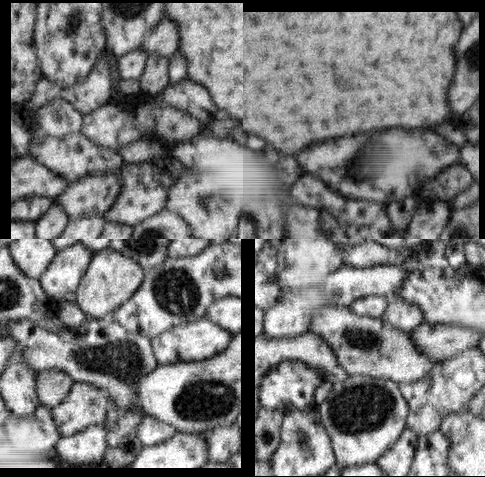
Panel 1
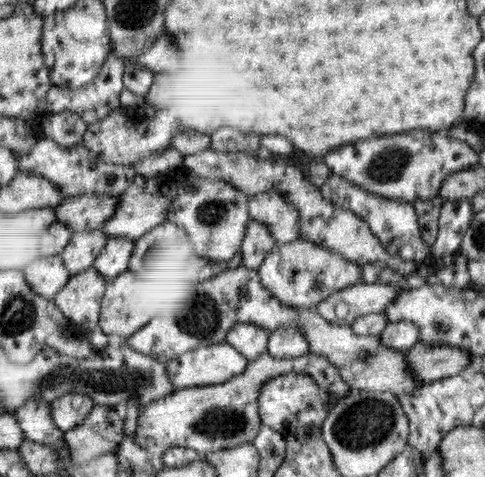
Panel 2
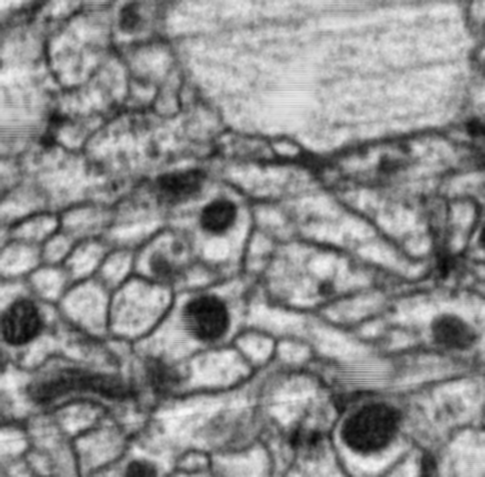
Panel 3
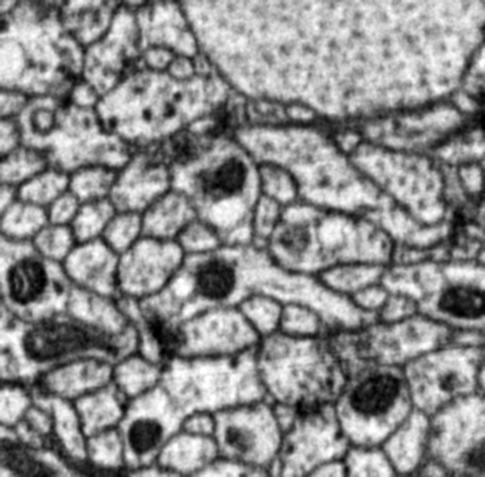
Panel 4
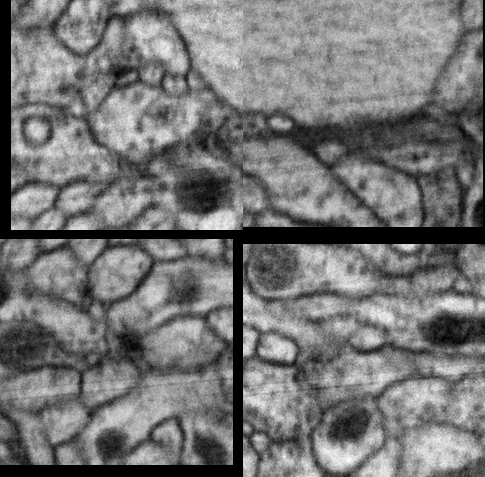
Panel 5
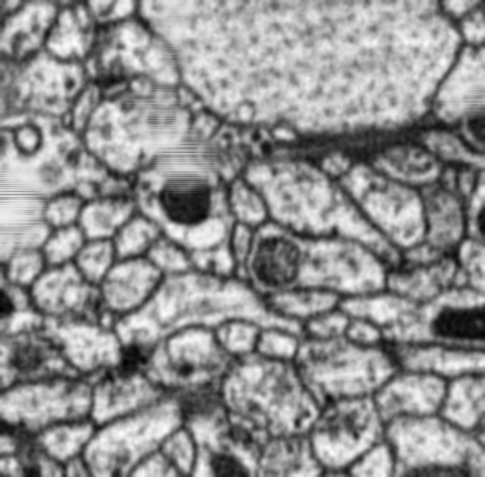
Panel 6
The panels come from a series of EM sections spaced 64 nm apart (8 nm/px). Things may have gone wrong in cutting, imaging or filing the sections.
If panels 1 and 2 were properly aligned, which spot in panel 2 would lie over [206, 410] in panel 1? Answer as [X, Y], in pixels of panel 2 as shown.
[225, 433]

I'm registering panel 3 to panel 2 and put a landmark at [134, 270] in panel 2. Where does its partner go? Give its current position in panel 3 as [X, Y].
[142, 274]

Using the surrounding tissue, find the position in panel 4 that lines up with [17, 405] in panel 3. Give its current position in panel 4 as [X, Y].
[23, 362]

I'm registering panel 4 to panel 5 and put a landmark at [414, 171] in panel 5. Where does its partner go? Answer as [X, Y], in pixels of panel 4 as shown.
[435, 158]

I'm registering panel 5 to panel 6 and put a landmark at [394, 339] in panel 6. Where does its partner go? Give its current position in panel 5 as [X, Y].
[393, 344]

